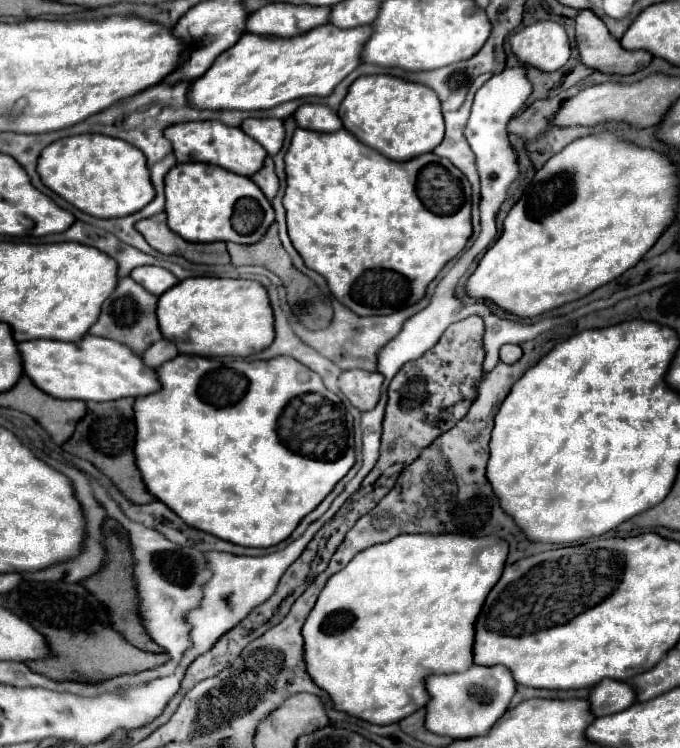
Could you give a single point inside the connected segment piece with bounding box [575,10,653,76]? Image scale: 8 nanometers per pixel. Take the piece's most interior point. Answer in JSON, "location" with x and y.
{"location":[599,50]}

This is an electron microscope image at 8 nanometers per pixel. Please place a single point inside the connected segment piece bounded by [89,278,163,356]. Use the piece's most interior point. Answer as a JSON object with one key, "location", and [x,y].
{"location":[128,315]}

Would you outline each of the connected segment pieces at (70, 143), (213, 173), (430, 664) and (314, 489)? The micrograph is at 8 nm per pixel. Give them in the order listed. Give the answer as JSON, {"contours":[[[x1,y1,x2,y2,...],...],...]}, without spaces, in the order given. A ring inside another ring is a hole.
{"contours":[[[79,134,61,138,43,148,37,172,41,182,69,204,95,218,121,218,145,208,155,190,141,150,101,134]],[[177,164,165,176,165,212,169,228,179,234,183,240,193,243,211,243,217,240,239,244,258,242,269,226,257,228,253,234,245,234,233,228,235,204,253,202,257,204,257,212,273,212,271,204,265,200,265,194,251,182,251,178,237,176,229,170,217,168,213,164]],[[399,534,397,538,371,546,363,552,359,552,343,570,333,574,325,588,321,590,315,608,305,620,305,626,301,630,305,640,305,664,309,664,309,674,317,680,317,686,329,692,333,706,337,710,343,710,355,718,367,720,371,724,395,724,403,720,405,716,417,712,419,708,425,708,429,702,429,692,425,692,425,678,431,674,451,674,451,672,465,672,473,666,473,640,475,640,475,628,473,622,477,620,477,614,481,612,485,604,485,596,491,592,493,584,501,578,501,572,505,568,509,556,509,544,497,536,465,536,465,534]],[[177,356,163,364,159,370,159,380,163,390,153,396,141,396,135,402,135,420,137,420,137,440,135,440,135,460,137,468,143,476,147,490,161,502,169,504,177,516,185,520,185,524,193,524,193,528,201,528,203,532,213,532,213,536,221,536,239,546,253,548,269,548,285,538,297,528,297,524,313,512,325,496,335,488,335,484,353,468,355,464,355,448,351,442,351,420,341,398,329,392,315,372,309,372,303,364,289,356,277,356,273,360,215,360,215,358,197,358,197,356]]]}

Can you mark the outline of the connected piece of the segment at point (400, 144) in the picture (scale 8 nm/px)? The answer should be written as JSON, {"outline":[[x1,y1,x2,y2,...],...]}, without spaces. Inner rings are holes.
{"outline":[[373,74,357,78,337,110,343,128,359,142,385,154,389,160,403,162,421,154,433,152,443,140,441,104,431,88,423,84,405,82,389,74]]}

